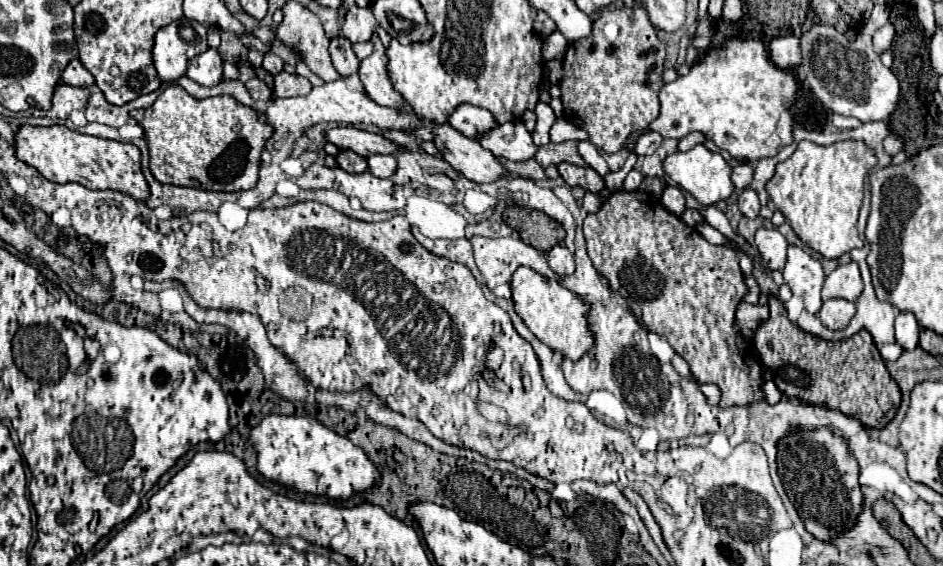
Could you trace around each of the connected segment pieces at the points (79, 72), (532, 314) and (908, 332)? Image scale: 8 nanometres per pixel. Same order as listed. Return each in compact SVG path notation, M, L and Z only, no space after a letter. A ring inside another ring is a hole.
M80 59L70 61L70 65L64 69L62 73L62 83L74 85L74 87L90 87L94 85L94 77L90 75L90 71L80 63Z
M518 267L512 277L512 301L516 313L522 317L526 327L550 349L560 351L572 361L580 359L590 349L592 333L588 331L586 321L588 307L558 281L550 281L548 277L542 277L530 267Z
M900 313L896 317L896 343L904 349L916 349L918 347L918 333L920 325L912 313Z

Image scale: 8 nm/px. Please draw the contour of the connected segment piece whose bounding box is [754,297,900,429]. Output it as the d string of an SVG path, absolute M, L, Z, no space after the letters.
M770 297L768 305L770 317L756 329L754 345L764 361L766 371L772 373L772 379L782 393L804 399L804 403L838 409L848 417L856 417L864 427L872 429L882 429L894 419L900 405L900 389L886 371L868 331L862 329L856 337L850 337L842 343L824 341L790 323L782 301L776 297Z

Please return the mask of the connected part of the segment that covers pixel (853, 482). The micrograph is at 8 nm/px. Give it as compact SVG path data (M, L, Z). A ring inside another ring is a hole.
M826 427L812 429L812 431L796 429L794 433L782 437L782 441L778 441L776 463L778 463L778 475L782 479L786 495L794 503L808 533L812 533L820 541L830 541L836 533L854 525L854 519L860 513L860 505L862 505L862 491L858 485L858 461L850 453L844 437L838 437L836 433L832 433Z

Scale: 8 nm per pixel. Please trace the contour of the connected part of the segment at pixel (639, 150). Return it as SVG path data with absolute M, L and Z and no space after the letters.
M648 131L648 133L644 133L644 135L636 141L636 145L634 145L632 153L636 153L636 155L646 155L646 153L650 151L650 143L648 143L648 139L654 139L654 149L658 149L658 147L660 147L660 143L662 143L662 137L660 137L658 133Z

